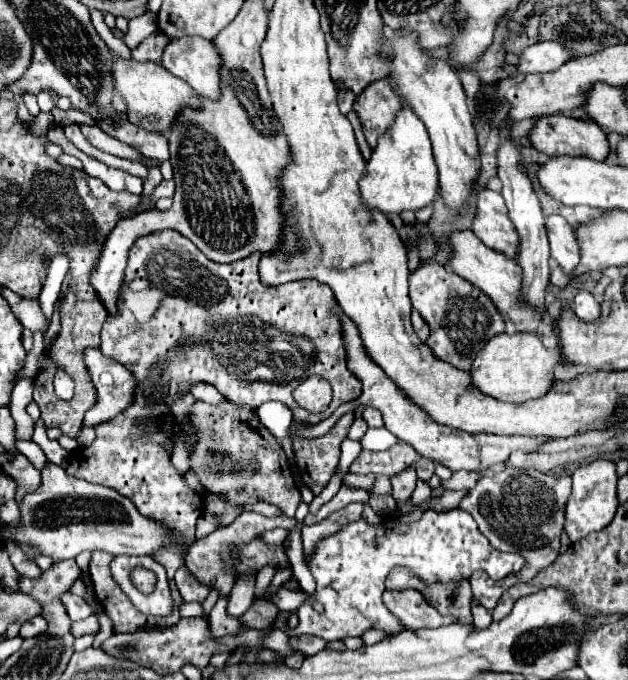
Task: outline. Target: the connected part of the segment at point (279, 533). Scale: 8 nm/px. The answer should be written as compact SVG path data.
M276 528L262 534L261 538L264 540L264 542L266 542L266 544L282 544L289 533L290 530Z

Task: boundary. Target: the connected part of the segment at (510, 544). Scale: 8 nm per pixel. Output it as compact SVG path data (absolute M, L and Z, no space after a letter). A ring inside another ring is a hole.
M504 468L494 476L480 476L478 484L460 500L458 508L474 516L480 532L490 540L494 548L504 552L518 552L526 560L520 572L502 580L492 580L482 570L471 575L472 594L484 608L492 610L504 590L514 584L530 582L542 568L556 560L560 550L560 534L564 530L564 506L570 494L570 484L570 476L550 476L538 470ZM508 524L514 528L508 528Z

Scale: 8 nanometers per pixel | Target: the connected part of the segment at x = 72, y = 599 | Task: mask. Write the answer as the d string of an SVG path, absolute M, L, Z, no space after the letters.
M70 590L64 592L64 594L60 596L60 600L62 600L62 604L66 606L66 612L68 612L68 616L70 616L72 620L82 620L82 618L88 618L90 614L94 614L92 606L90 606L84 598L74 596Z

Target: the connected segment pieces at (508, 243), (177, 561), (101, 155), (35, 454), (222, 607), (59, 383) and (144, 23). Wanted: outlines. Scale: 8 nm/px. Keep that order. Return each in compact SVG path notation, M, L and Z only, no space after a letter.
M482 190L478 194L478 212L472 220L472 232L492 250L514 260L518 254L518 234L506 214L504 198L498 192Z
M170 546L170 550L156 550L156 552L152 554L152 558L158 560L158 562L166 568L166 574L168 574L168 578L170 578L170 592L172 592L174 598L178 596L178 588L174 586L174 572L176 572L180 566L184 566L182 554L178 554L178 550L182 550L182 546Z
M94 148L92 156L94 156L96 160L100 160L100 162L104 162L104 164L112 166L112 168L118 168L118 170L126 170L126 172L130 172L130 174L134 174L134 176L140 176L142 180L146 180L148 168L146 168L144 164L140 164L140 162L132 162L132 160L116 158L116 156L110 156L110 154L106 154L106 152L98 150L98 148Z
M16 440L16 450L18 450L20 454L24 454L24 456L36 466L36 470L42 470L42 466L46 466L46 456L44 456L44 452L40 450L38 444Z
M228 598L218 600L216 606L212 608L210 616L208 616L208 624L210 624L210 634L212 634L212 638L220 638L220 636L234 634L234 632L238 632L238 628L240 628L238 618L232 618L232 616L226 614L226 604L228 604Z
M58 370L58 376L54 376L53 384L55 393L60 399L70 400L73 397L73 379L64 370Z
M144 12L142 16L136 16L134 20L130 20L130 28L128 28L128 34L124 38L124 44L130 50L134 50L134 46L138 46L138 42L142 42L142 38L148 38L156 30L158 30L156 16L150 12Z

